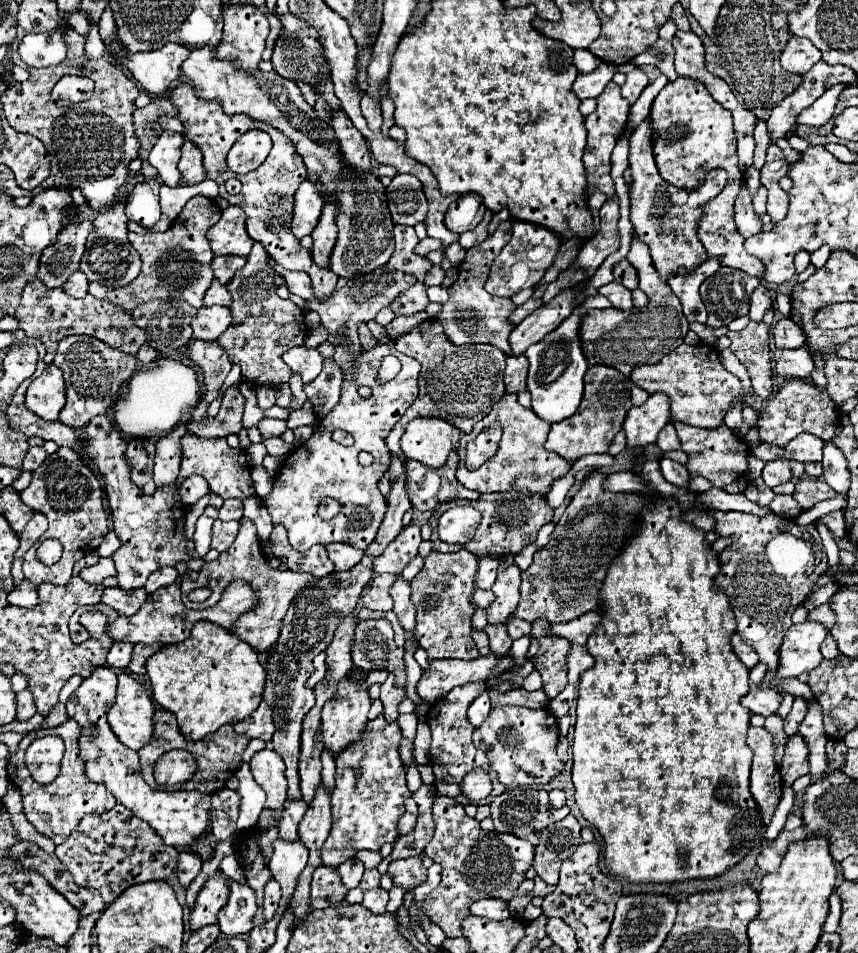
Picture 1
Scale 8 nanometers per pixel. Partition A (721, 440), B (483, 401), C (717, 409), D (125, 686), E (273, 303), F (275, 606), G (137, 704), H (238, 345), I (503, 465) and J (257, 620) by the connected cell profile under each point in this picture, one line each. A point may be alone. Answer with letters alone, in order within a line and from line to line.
A
B
C
D G
E H
F J
I

